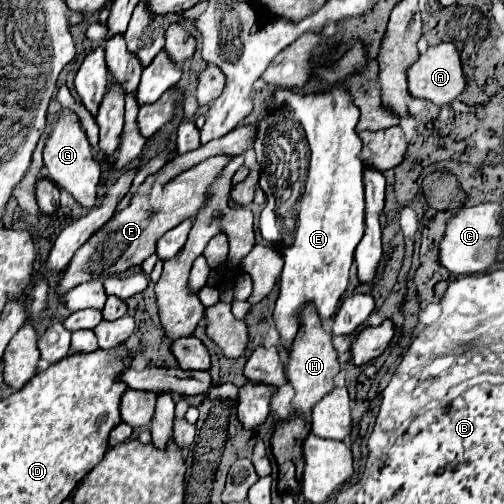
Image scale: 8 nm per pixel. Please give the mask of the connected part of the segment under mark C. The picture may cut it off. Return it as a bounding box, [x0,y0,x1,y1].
[439,204,503,274]

